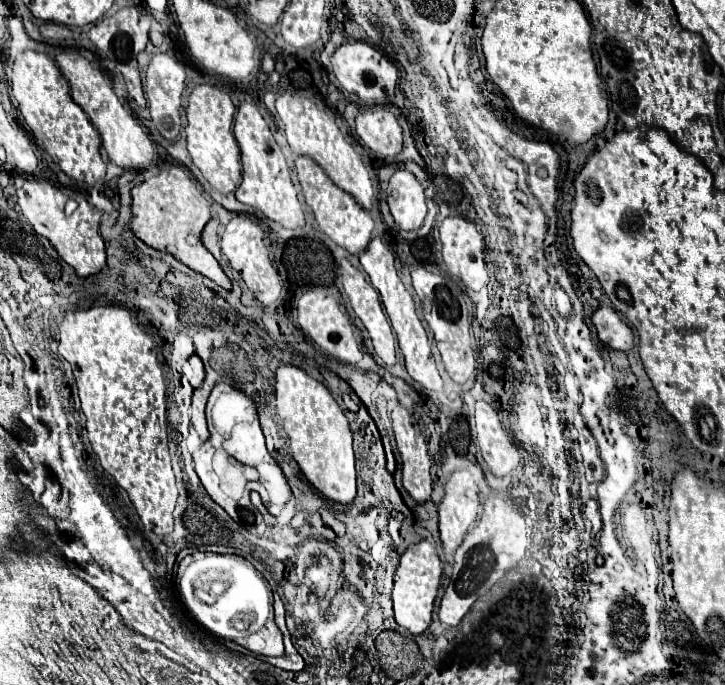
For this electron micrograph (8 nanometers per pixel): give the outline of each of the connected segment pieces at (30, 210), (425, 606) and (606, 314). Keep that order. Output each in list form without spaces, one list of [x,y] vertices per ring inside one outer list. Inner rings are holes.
[[[27,180],[17,190],[17,196],[19,196],[19,206],[29,224],[33,226],[33,230],[45,236],[59,252],[59,256],[69,266],[73,266],[79,276],[91,276],[105,268],[105,244],[99,234],[99,220],[103,214],[97,208],[89,206],[85,198],[79,200],[79,208],[71,216],[65,216],[63,208],[69,198],[47,180]]]
[[[425,540],[409,546],[401,556],[401,562],[397,566],[395,580],[393,580],[395,582],[395,586],[393,586],[393,610],[395,610],[397,624],[403,626],[405,630],[409,630],[411,634],[421,634],[431,624],[433,602],[435,602],[435,596],[439,590],[441,572],[443,572],[443,564],[441,564],[433,544],[429,544]]]
[[[603,304],[595,310],[595,314],[591,316],[591,322],[597,330],[597,338],[605,344],[611,346],[615,350],[629,350],[633,346],[633,332],[631,328],[619,318],[619,314]]]

